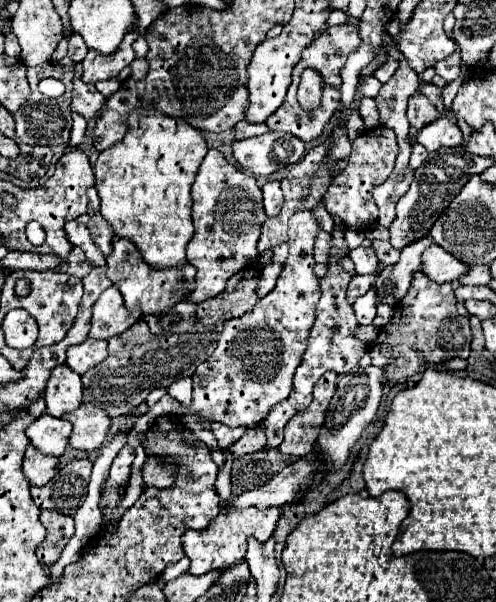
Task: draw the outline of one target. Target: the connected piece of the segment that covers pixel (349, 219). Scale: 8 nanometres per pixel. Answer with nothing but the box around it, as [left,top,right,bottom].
[323,126,399,228]

